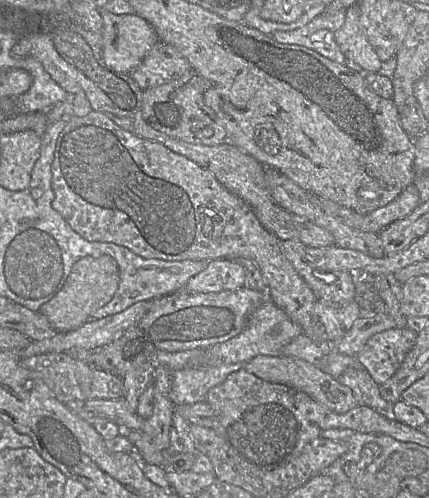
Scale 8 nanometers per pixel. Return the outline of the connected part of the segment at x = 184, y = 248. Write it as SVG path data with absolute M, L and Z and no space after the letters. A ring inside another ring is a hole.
M91 112L83 118L72 117L62 130L52 164L52 188L54 209L87 241L119 245L145 259L252 260L261 271L267 297L300 326L310 340L327 341L315 309L317 299L284 255L280 240L262 226L244 201L224 188L208 170L186 157L137 137L106 116Z

